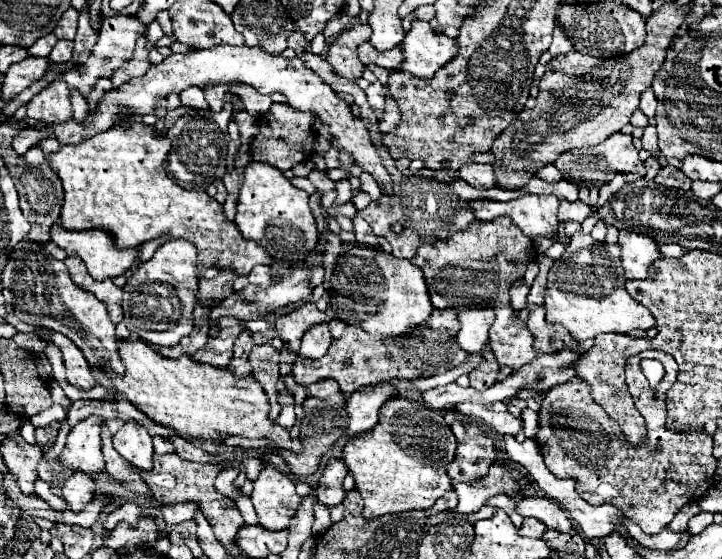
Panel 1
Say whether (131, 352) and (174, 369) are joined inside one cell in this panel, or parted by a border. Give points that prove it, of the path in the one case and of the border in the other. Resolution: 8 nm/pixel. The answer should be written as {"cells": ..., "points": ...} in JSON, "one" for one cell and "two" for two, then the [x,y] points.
{"cells":"one","points":[[161,364]]}

